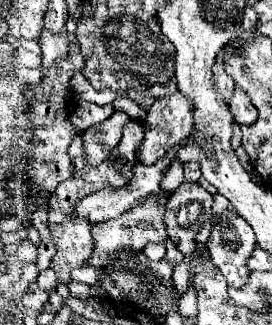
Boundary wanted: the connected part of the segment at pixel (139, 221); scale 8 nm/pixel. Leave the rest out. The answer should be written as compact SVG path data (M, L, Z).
M153 195L153 197L145 199L141 205L137 205L135 209L123 213L121 217L93 225L91 227L91 233L93 233L93 255L85 263L89 267L101 269L101 267L111 263L111 259L107 259L107 257L111 257L111 253L119 251L121 247L131 245L135 251L141 251L147 243L163 243L165 237L167 237L167 229L165 229L165 223L163 223L165 203L167 203L167 197Z

